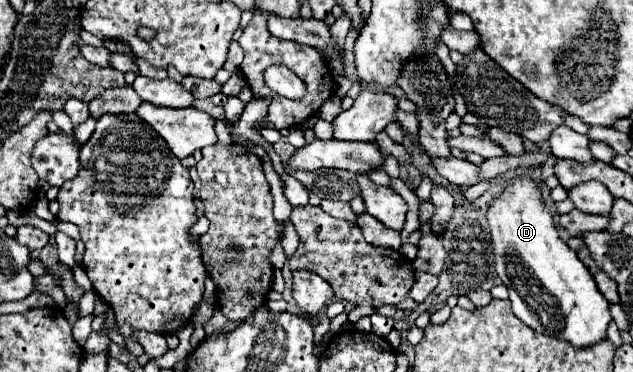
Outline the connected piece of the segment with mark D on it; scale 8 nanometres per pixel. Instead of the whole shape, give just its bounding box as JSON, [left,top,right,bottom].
[485,176,611,348]

